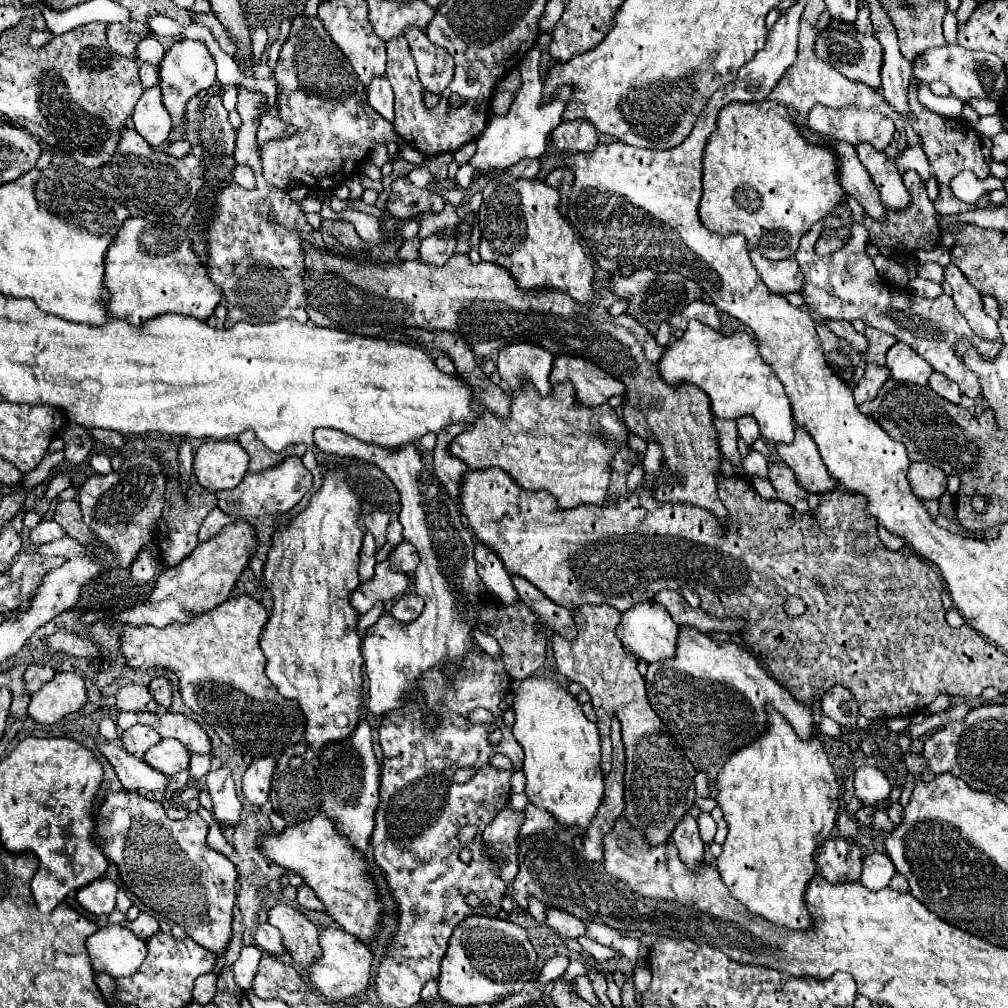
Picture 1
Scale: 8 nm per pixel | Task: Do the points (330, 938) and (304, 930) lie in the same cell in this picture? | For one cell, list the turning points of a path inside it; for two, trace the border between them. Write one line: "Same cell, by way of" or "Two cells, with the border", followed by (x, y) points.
Two cells, with the border (303, 971), (305, 969), (308, 969), (322, 955), (322, 949), (320, 948), (319, 943), (319, 929)

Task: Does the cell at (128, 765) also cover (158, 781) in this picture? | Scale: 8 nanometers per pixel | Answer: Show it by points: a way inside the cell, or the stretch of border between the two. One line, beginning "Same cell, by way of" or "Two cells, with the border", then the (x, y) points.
Same cell, by way of (143, 777)

